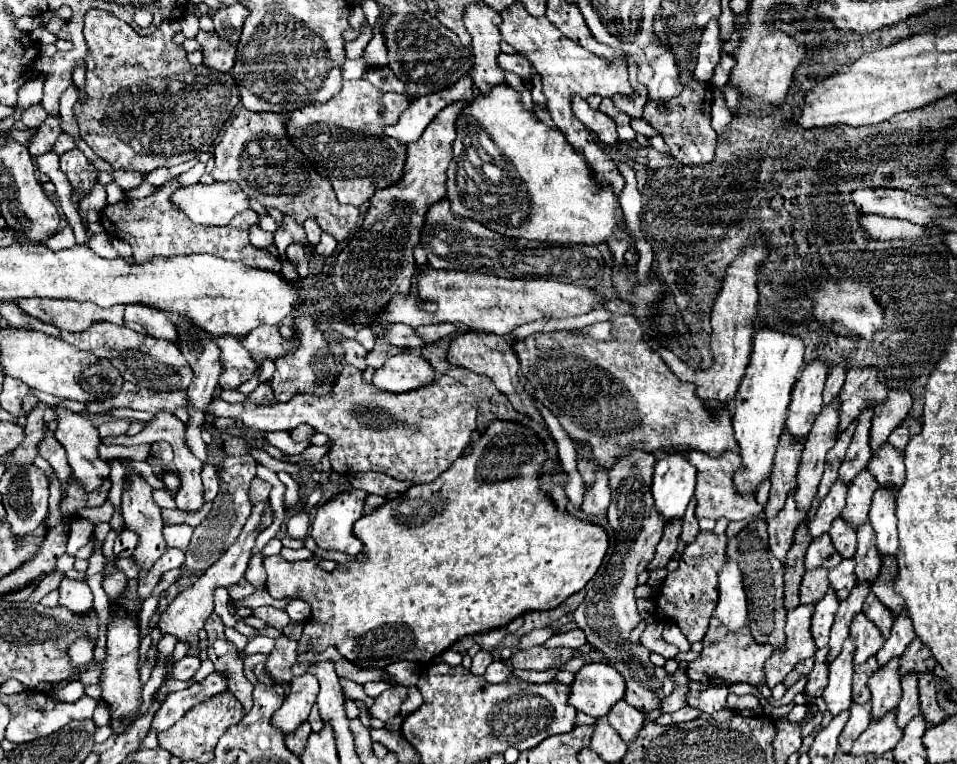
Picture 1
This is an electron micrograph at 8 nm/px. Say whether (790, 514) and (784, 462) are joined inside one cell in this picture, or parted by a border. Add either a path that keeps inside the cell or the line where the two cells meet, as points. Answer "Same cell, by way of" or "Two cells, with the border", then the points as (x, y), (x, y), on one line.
Two cells, with the border (767, 522), (781, 511), (789, 491), (794, 490)

